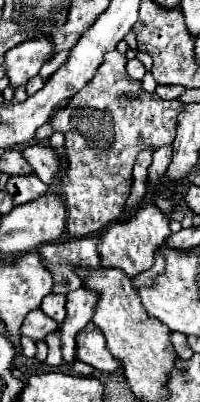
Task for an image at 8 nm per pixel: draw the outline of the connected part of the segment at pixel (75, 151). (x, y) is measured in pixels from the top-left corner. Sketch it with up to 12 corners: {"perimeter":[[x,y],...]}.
{"perimeter":[[108,52],[50,120],[72,238],[114,224],[184,102]]}

